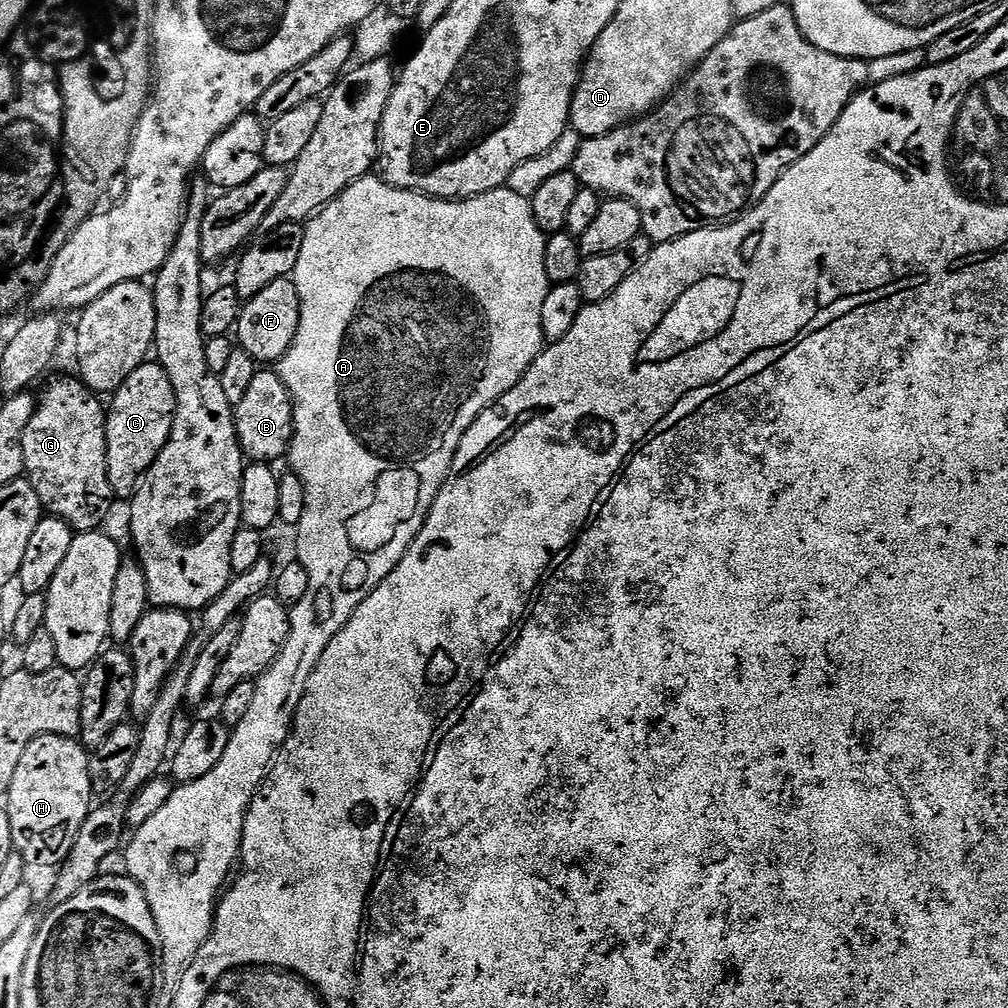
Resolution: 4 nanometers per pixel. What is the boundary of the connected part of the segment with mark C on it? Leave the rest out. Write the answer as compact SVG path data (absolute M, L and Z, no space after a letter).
M145 362L122 382L106 408L106 466L113 497L135 496L148 467L156 461L166 446L174 426L176 395L166 370L158 362Z

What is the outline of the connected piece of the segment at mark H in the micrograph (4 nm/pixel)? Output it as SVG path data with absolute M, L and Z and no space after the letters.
M39 736L26 746L26 754L18 761L14 782L10 782L6 793L14 850L25 865L55 869L70 854L78 830L82 830L94 807L88 758L84 745L70 736Z

